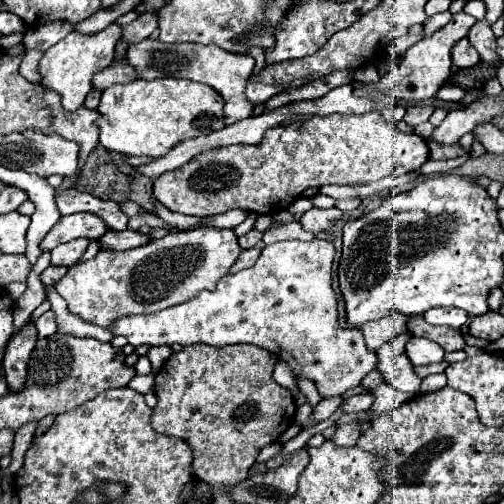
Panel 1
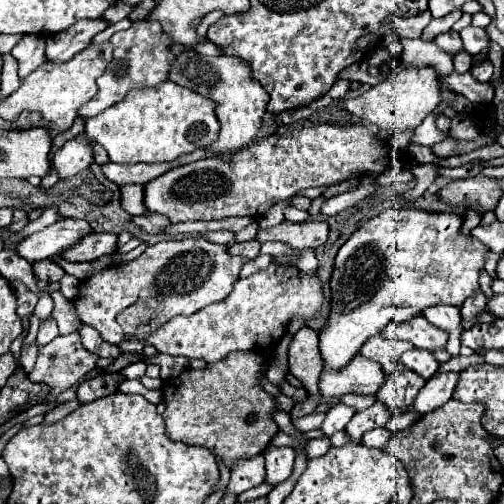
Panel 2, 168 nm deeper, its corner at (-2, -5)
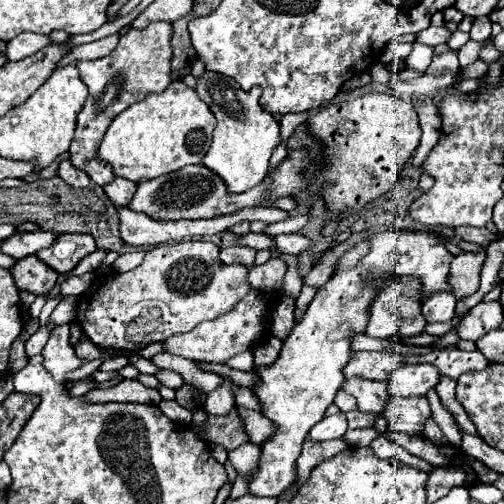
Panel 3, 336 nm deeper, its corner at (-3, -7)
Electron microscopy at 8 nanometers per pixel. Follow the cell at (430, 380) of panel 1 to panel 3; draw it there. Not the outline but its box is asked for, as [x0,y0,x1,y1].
[403,348,489,380]

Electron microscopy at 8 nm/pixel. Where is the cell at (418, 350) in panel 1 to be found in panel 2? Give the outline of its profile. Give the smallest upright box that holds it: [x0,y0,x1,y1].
[402,348,438,378]

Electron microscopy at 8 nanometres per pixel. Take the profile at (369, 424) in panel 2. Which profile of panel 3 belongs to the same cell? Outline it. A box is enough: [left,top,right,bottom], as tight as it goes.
[345,410,377,428]

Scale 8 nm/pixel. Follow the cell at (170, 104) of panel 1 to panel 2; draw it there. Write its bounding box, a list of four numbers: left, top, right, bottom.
[84,80,218,166]

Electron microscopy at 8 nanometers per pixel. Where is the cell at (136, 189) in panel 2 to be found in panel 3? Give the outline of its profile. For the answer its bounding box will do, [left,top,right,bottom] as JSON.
[103,178,137,206]

